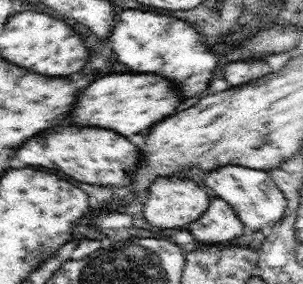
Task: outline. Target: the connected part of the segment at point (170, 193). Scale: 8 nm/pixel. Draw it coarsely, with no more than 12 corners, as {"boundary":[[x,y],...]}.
{"boundary":[[191,176],[158,178],[144,218],[162,228],[198,220],[210,196]]}

